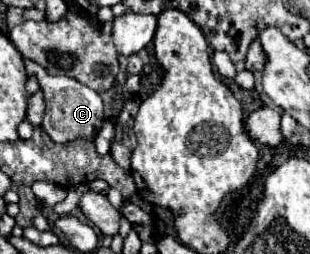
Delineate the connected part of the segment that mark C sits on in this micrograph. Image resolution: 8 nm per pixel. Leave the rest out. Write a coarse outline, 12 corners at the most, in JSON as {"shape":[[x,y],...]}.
{"shape":[[23,60],[45,98],[43,130],[57,144],[97,136],[101,96]]}

